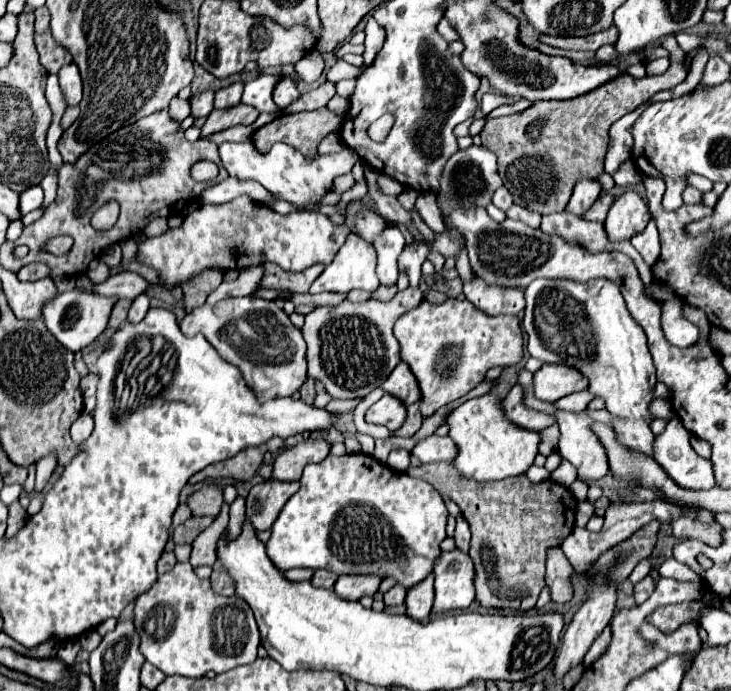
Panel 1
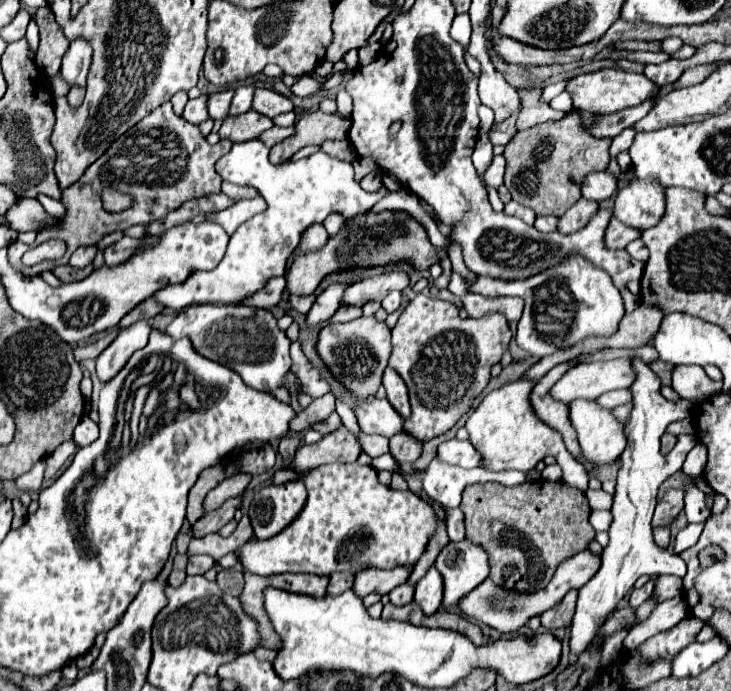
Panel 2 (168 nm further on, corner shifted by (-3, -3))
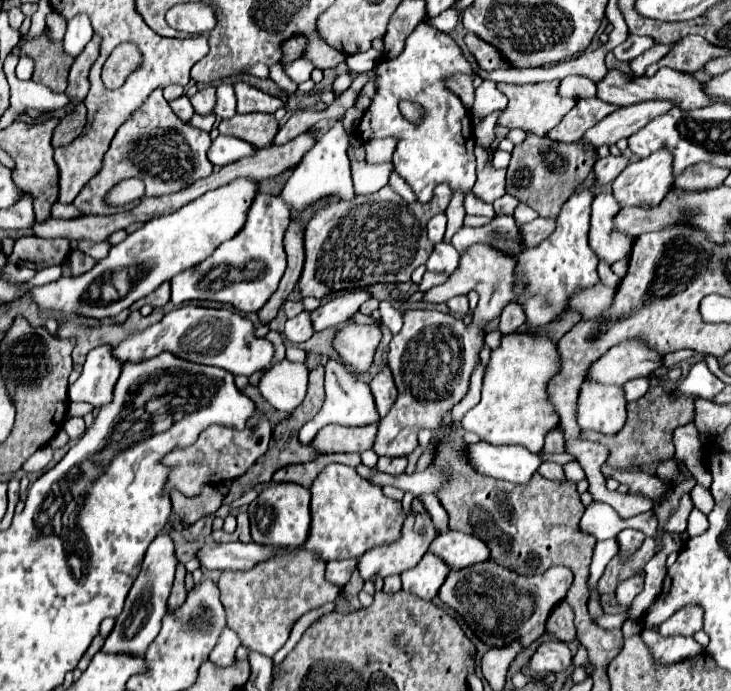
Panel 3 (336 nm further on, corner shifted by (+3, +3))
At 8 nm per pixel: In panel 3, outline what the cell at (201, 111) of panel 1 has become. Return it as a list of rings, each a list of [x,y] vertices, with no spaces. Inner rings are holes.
[[[180,96],[180,98],[172,100],[170,106],[172,106],[174,114],[176,114],[180,120],[186,120],[186,122],[188,122],[188,120],[194,116],[194,108],[192,108],[188,96]]]

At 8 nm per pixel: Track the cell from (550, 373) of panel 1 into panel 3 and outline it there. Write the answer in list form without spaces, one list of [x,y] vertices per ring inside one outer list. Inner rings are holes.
[[[628,340],[592,362],[584,380],[622,386],[628,380],[650,376],[660,366],[660,360],[662,356],[652,352],[642,340]]]

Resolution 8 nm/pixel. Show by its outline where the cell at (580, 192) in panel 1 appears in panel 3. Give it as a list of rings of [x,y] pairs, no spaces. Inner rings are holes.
[[[606,156],[606,158],[598,158],[594,164],[594,174],[596,174],[596,182],[598,184],[610,184],[612,180],[616,180],[616,176],[628,166],[628,158],[624,156]]]

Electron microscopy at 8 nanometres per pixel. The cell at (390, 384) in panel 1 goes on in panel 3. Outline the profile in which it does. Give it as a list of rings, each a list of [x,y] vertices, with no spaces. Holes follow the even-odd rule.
[[[384,366],[370,382],[370,388],[372,388],[372,394],[376,398],[376,408],[378,408],[378,414],[380,416],[386,416],[392,408],[392,404],[396,402],[398,398],[398,392],[396,392],[396,386],[394,386],[394,380],[392,380],[392,372],[388,366]]]

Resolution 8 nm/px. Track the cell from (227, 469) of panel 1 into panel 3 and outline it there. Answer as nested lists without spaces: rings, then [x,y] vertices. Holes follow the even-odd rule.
[[[204,484],[200,494],[198,496],[184,496],[178,488],[172,488],[170,490],[170,500],[172,500],[172,508],[174,508],[174,514],[184,522],[184,524],[192,524],[196,522],[198,518],[206,516],[206,514],[212,514],[220,508],[222,504],[222,494],[210,494],[210,488],[214,486],[208,486]]]

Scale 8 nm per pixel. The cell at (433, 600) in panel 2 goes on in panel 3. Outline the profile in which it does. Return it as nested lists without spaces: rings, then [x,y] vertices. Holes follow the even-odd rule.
[[[426,552],[414,568],[400,574],[402,590],[412,592],[422,600],[432,600],[434,596],[438,596],[438,590],[444,584],[448,572],[450,570],[442,560],[438,560],[438,556]]]

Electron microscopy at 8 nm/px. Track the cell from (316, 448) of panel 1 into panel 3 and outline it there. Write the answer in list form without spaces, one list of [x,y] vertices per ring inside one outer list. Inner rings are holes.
[[[338,424],[324,426],[310,446],[320,454],[338,454],[338,452],[364,452],[374,444],[376,424],[360,426],[360,428],[346,428]]]

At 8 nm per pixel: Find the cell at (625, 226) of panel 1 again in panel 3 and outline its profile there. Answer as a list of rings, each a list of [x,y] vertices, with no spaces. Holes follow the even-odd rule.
[[[666,148],[652,156],[632,162],[612,182],[612,194],[622,208],[654,208],[664,200],[672,186],[672,164]]]

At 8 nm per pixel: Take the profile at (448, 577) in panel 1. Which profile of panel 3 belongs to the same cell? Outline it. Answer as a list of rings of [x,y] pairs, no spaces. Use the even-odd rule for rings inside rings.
[[[456,530],[438,534],[430,544],[430,552],[442,558],[452,572],[478,562],[486,562],[490,556],[490,550],[486,548],[486,544],[482,544],[482,540]]]

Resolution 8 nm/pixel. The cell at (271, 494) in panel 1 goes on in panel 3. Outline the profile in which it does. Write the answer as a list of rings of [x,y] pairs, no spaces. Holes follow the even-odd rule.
[[[292,482],[270,484],[256,496],[256,500],[248,504],[248,516],[254,542],[274,544],[280,548],[298,548],[298,544],[306,540],[306,528],[310,524],[310,490]]]

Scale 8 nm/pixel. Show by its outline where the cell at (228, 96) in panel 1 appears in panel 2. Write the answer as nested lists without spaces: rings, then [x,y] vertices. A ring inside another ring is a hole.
[[[222,90],[222,92],[214,92],[208,96],[208,114],[210,118],[218,120],[218,118],[226,118],[228,116],[228,110],[230,110],[230,102],[232,102],[232,96],[234,96],[234,90]]]

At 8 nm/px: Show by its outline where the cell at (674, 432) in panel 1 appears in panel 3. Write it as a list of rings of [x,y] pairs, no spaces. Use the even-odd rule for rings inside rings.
[[[694,508],[694,510],[690,512],[690,518],[688,518],[688,532],[690,532],[690,536],[702,534],[702,532],[706,530],[706,524],[708,524],[706,514],[702,514],[698,508]]]

